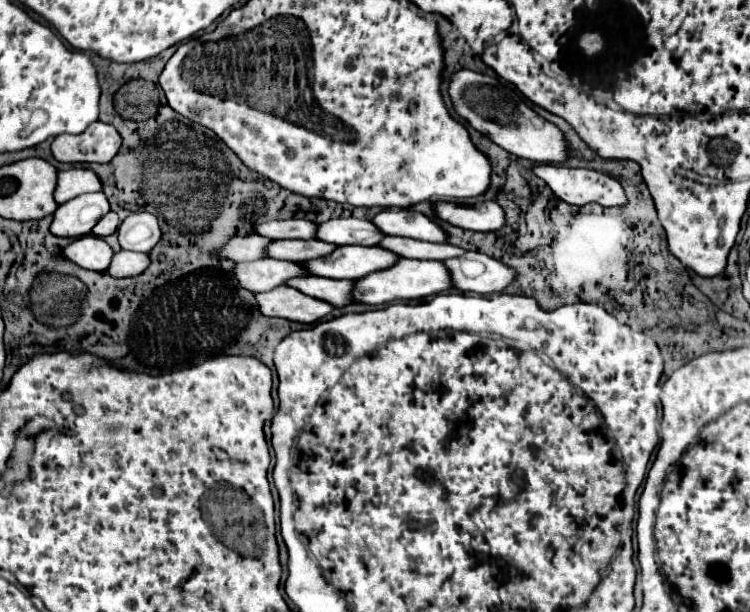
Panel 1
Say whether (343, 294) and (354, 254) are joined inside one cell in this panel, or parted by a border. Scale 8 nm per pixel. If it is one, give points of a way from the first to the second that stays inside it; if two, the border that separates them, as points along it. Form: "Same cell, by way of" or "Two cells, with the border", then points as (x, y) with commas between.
Two cells, with the border (308, 274), (316, 275), (319, 277), (328, 277), (331, 279), (356, 280)

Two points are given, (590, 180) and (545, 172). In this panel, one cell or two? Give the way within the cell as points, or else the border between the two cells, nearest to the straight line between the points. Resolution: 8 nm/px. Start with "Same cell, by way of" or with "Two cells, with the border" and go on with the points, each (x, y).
Same cell, by way of (569, 182)

